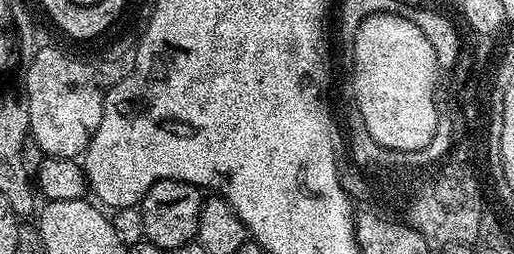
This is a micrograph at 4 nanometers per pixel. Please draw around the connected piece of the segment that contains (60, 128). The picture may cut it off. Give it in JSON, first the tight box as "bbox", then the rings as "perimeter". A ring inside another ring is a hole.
{"bbox":[29,52,105,158],"perimeter":[[[54,52],[38,54],[30,75],[29,135],[43,148],[46,156],[78,158],[97,131],[97,123],[101,123],[105,93],[95,92],[88,67],[67,61],[66,57]]]}

